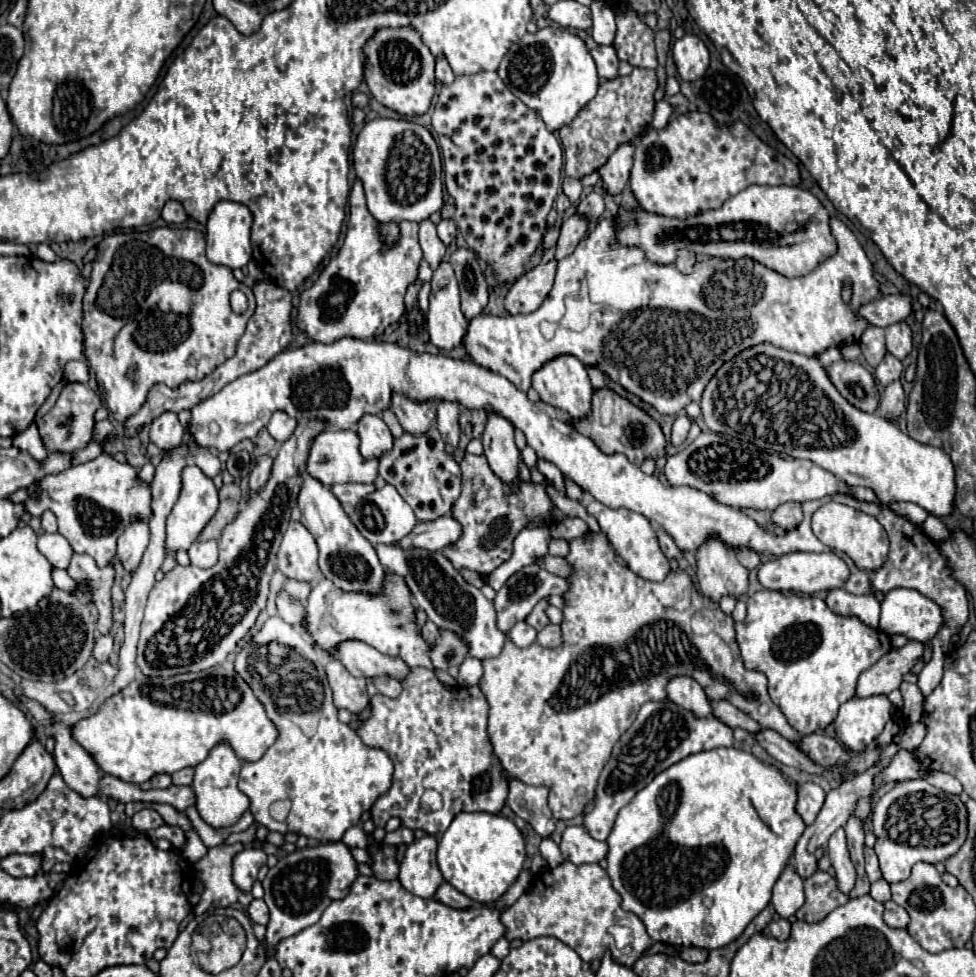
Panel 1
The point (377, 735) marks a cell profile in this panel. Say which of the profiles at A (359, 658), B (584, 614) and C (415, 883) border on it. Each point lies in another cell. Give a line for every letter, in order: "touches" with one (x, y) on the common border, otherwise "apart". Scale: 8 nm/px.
A: touches (409, 675)
B: touches (487, 731)
C: touches (429, 834)

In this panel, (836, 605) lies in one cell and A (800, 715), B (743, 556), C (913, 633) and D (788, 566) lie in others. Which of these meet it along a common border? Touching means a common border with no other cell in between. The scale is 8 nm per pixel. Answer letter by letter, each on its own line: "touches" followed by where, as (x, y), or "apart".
A: touches (848, 615)
B: apart
C: touches (879, 615)
D: touches (832, 588)

